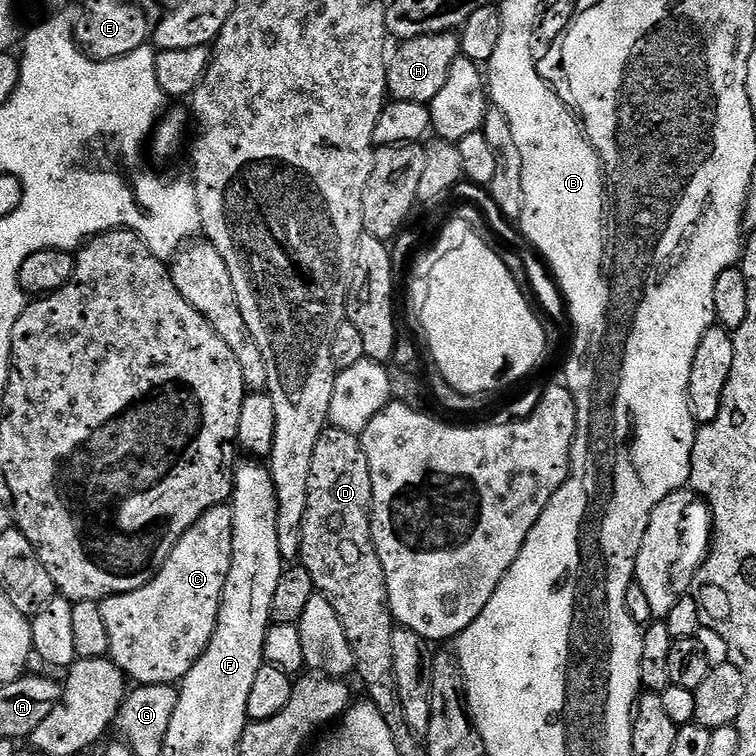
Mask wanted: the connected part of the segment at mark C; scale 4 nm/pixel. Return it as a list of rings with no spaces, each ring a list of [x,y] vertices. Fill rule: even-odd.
[[[221,506],[211,508],[177,544],[171,545],[168,557],[156,568],[156,576],[146,586],[130,590],[126,594],[107,596],[100,601],[102,619],[110,634],[108,656],[123,670],[125,677],[137,685],[142,684],[176,684],[184,679],[185,674],[202,658],[206,646],[216,629],[222,594],[226,578],[232,565],[232,510]]]

